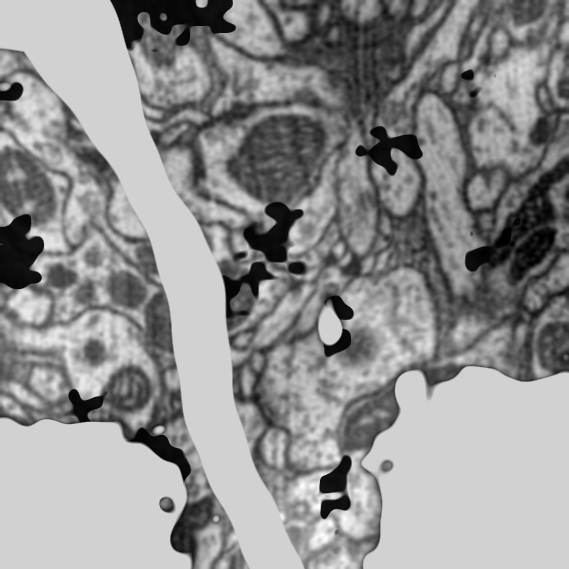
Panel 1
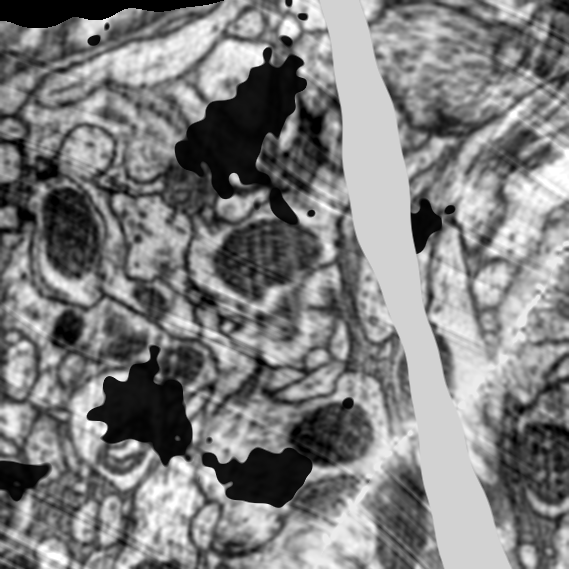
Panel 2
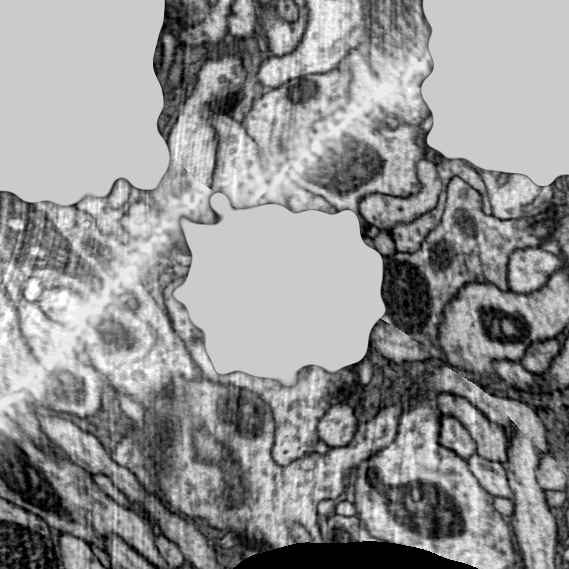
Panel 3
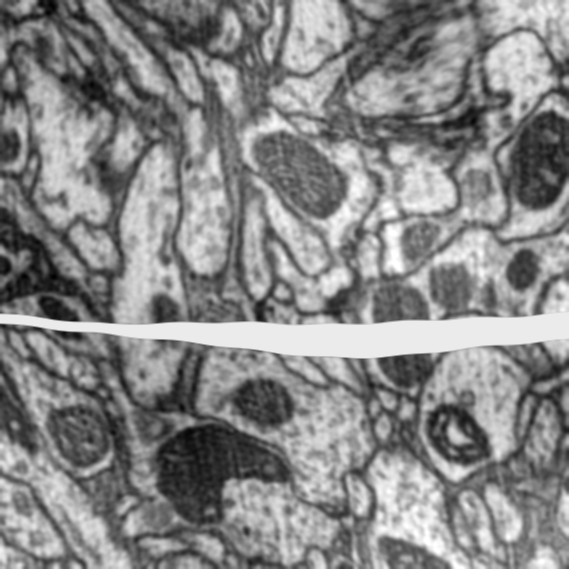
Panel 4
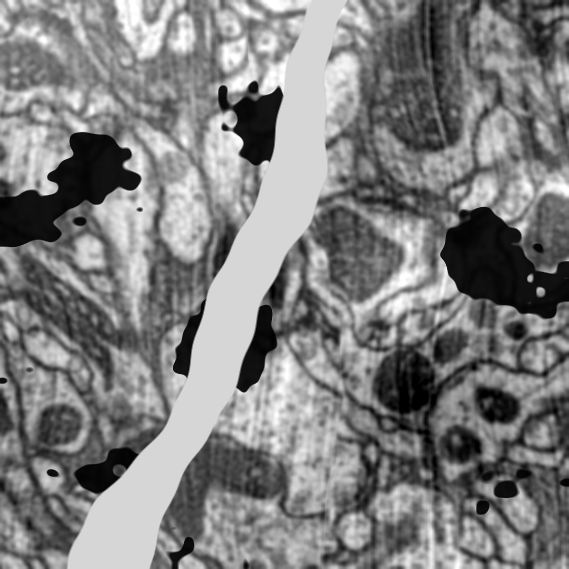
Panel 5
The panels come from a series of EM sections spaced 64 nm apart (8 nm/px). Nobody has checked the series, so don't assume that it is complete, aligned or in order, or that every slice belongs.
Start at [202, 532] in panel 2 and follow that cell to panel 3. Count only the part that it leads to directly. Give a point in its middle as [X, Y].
[337, 427]

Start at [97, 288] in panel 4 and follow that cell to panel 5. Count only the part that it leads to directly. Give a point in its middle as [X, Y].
[101, 283]

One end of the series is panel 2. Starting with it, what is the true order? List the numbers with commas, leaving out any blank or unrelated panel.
2, 4, 1, 5, 3

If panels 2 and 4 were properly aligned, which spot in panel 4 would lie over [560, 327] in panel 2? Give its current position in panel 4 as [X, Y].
[25, 308]

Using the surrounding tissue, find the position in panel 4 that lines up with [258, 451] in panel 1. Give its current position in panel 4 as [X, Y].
[373, 501]

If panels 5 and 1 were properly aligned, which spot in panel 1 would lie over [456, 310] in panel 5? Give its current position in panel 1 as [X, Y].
[120, 250]

